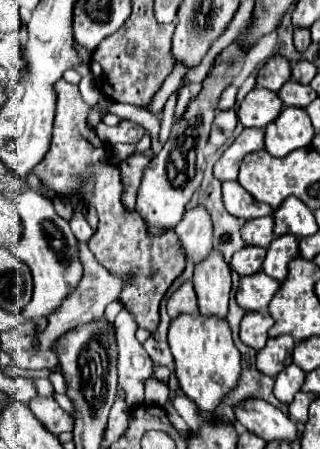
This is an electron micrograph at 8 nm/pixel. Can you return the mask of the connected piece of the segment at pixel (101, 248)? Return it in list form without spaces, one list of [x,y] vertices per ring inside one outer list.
[[[61,79],[55,85],[55,91],[57,91],[57,113],[53,123],[51,147],[43,157],[43,161],[33,171],[43,183],[47,183],[61,197],[69,195],[85,197],[83,193],[85,181],[89,177],[95,179],[91,205],[97,209],[98,227],[88,247],[97,257],[97,261],[113,275],[129,275],[129,273],[133,275],[133,279],[121,293],[121,303],[135,315],[139,327],[153,333],[159,325],[159,303],[167,293],[167,289],[171,287],[171,283],[185,269],[185,253],[177,241],[175,231],[163,233],[161,237],[149,237],[147,227],[139,217],[139,213],[137,211],[127,213],[123,209],[121,203],[123,183],[119,167],[109,163],[113,151],[109,147],[105,149],[105,143],[87,125],[89,105],[81,99],[79,87]]]

